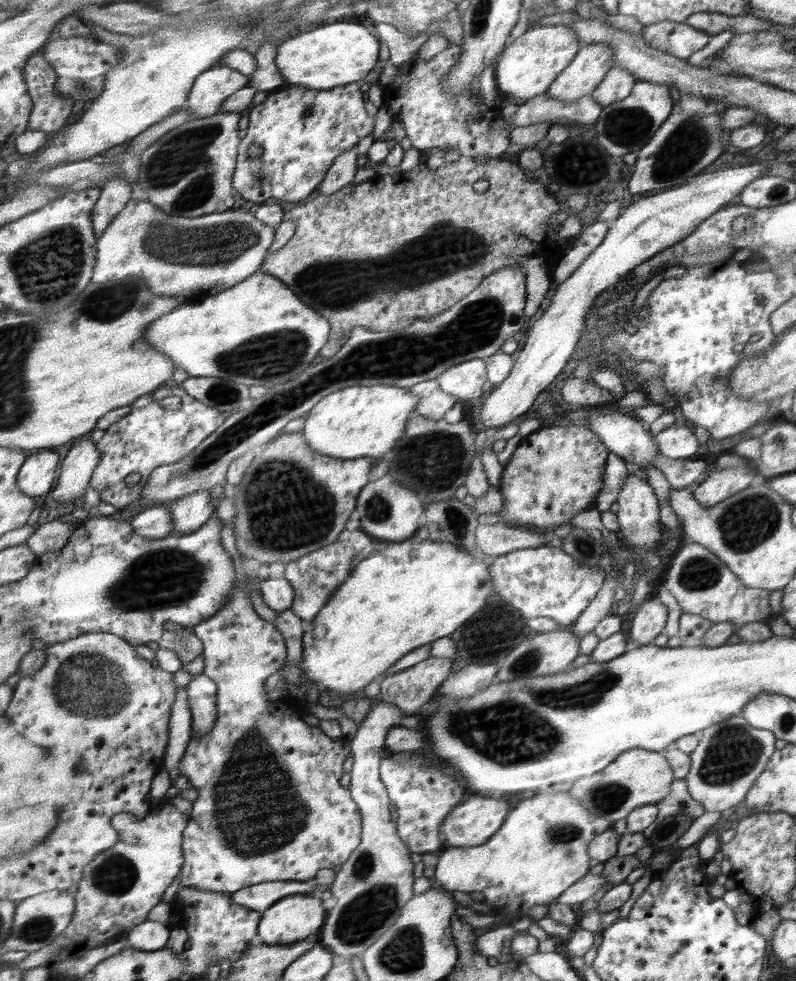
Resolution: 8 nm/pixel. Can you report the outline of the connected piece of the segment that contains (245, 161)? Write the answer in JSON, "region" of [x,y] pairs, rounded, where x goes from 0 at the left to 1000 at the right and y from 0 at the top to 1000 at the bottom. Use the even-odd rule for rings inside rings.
{"region":[[[451,85],[422,88],[420,91],[397,92],[378,91],[376,87],[357,86],[335,94],[330,104],[320,107],[314,116],[310,136],[300,151],[300,167],[295,179],[295,191],[309,204],[319,208],[330,208],[337,202],[348,204],[359,209],[364,206],[374,206],[387,202],[394,192],[403,188],[410,179],[410,173],[417,169],[420,162],[427,159],[460,141],[470,130],[470,119],[457,112],[457,96],[450,92]],[[327,147],[329,149],[329,161],[314,163],[312,161],[312,149]]]}

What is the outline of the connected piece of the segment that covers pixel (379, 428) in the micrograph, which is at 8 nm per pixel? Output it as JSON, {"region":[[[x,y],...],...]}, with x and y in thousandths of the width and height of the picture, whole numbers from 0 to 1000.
{"region":[[[474,392],[445,393],[412,402],[384,423],[379,442],[392,459],[417,467],[480,465],[510,440],[514,429],[530,408],[515,397]]]}

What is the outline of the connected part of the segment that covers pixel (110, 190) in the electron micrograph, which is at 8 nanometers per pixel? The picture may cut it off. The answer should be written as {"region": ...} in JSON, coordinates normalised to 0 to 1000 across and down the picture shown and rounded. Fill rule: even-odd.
{"region":[[[146,180],[129,189],[129,200],[119,212],[119,235],[124,243],[161,210],[168,198],[168,190],[158,180]]]}

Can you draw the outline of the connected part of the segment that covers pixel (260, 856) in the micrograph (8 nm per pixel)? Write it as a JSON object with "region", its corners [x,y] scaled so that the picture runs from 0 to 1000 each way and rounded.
{"region":[[[308,589],[309,597],[304,599],[304,597],[299,597],[296,595],[294,603],[290,606],[290,613],[288,608],[288,613],[285,617],[269,629],[264,629],[264,632],[260,632],[258,635],[250,636],[245,640],[245,646],[250,648],[258,654],[258,682],[256,686],[261,689],[265,689],[271,695],[275,697],[275,715],[274,715],[274,724],[275,724],[275,735],[271,736],[271,740],[269,743],[265,744],[265,747],[259,747],[253,751],[246,751],[246,748],[242,752],[242,755],[239,757],[236,767],[234,767],[234,771],[229,774],[226,778],[225,785],[227,789],[235,791],[239,795],[240,799],[250,806],[250,812],[245,815],[246,817],[246,826],[242,830],[241,836],[236,841],[236,845],[232,847],[232,860],[231,860],[231,867],[235,875],[234,881],[231,886],[229,887],[229,899],[227,903],[245,903],[249,904],[249,907],[259,907],[259,909],[269,909],[269,910],[279,910],[279,911],[294,911],[305,907],[305,905],[312,905],[313,903],[327,901],[329,899],[342,899],[342,897],[369,897],[374,898],[384,898],[392,897],[396,893],[399,892],[403,886],[420,886],[425,882],[432,882],[437,875],[451,864],[452,858],[455,857],[455,838],[456,834],[452,834],[454,827],[451,826],[450,819],[443,814],[440,813],[440,806],[435,805],[432,801],[427,801],[427,793],[430,793],[430,777],[435,775],[435,771],[437,771],[440,767],[440,758],[435,752],[417,754],[416,751],[412,749],[405,748],[402,746],[402,742],[394,742],[394,740],[387,740],[382,734],[377,734],[377,732],[369,732],[367,728],[362,730],[362,728],[354,728],[354,726],[349,726],[349,722],[344,719],[344,717],[334,714],[334,709],[332,709],[332,693],[339,689],[339,687],[344,687],[354,677],[357,677],[357,673],[359,673],[359,659],[357,659],[357,650],[354,650],[354,646],[349,644],[348,640],[344,640],[344,636],[339,636],[339,634],[333,632],[327,632],[327,628],[319,624],[319,620],[317,620],[317,592],[312,589]]]}

